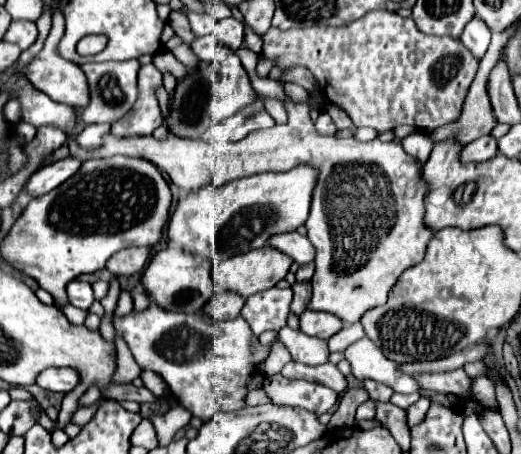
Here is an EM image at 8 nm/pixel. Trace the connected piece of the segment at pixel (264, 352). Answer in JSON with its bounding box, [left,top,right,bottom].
[112,303,270,421]

